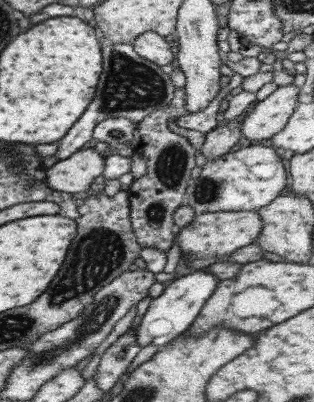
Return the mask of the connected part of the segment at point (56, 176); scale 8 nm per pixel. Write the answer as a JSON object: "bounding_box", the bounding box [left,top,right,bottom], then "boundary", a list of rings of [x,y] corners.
{"bounding_box":[49,149,108,193],"boundary":[[[85,149],[75,153],[65,161],[57,162],[49,170],[50,186],[53,189],[83,193],[93,187],[93,183],[104,176],[107,171],[108,159],[97,149]]]}

